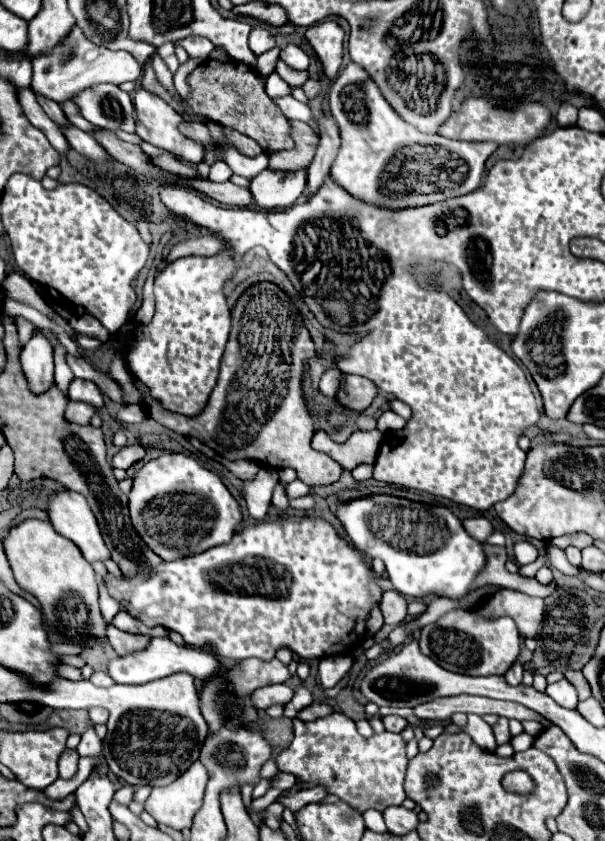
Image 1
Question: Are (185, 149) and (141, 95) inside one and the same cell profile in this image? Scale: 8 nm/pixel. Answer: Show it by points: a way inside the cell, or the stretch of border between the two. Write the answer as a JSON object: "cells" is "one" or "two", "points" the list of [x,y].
{"cells":"one","points":[[175,147]]}

